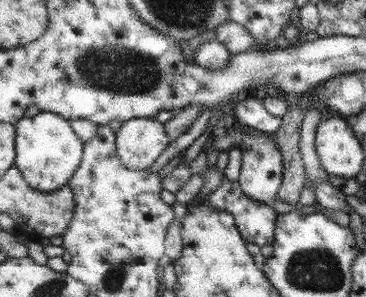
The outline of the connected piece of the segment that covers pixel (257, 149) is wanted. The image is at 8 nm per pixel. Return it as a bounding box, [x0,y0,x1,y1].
[239,135,284,203]

